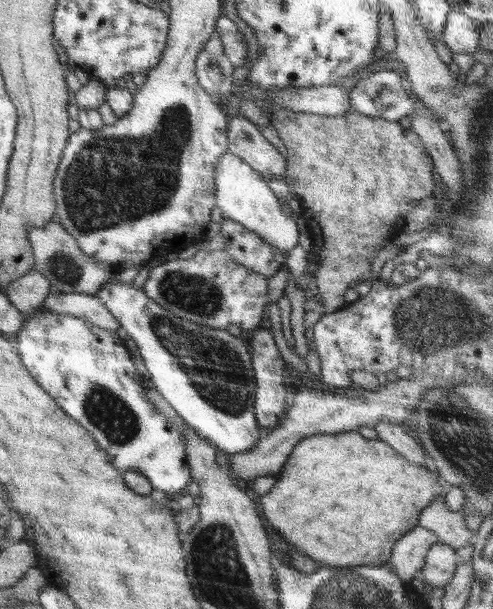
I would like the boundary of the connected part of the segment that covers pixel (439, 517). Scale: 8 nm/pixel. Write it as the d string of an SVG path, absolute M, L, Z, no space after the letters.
M438 497L419 515L418 525L437 534L439 542L454 549L463 548L475 540L475 535L465 526L461 512L445 507L446 500Z

